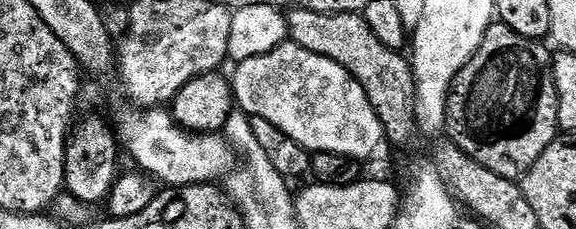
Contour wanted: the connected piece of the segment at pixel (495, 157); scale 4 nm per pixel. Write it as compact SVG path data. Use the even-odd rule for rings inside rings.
M495 21L491 23L489 29L486 31L484 41L479 45L477 53L474 54L462 66L462 71L456 78L454 83L450 87L450 95L446 99L446 125L445 130L450 131L453 146L459 147L465 155L471 155L480 165L484 165L484 169L488 169L492 173L496 173L500 177L505 179L512 179L515 181L521 180L522 176L529 171L530 166L538 160L538 156L542 154L542 150L546 148L547 141L557 139L560 134L560 128L558 125L558 94L556 93L556 85L554 84L554 77L552 74L552 55L551 52L546 52L546 43L537 39L529 39L526 36L521 36L520 33L514 32L508 27L508 25ZM537 115L546 115L546 124L538 123L535 127L530 127L526 131L526 139L514 139L518 135L518 130L522 127L522 122L525 119L534 119Z

